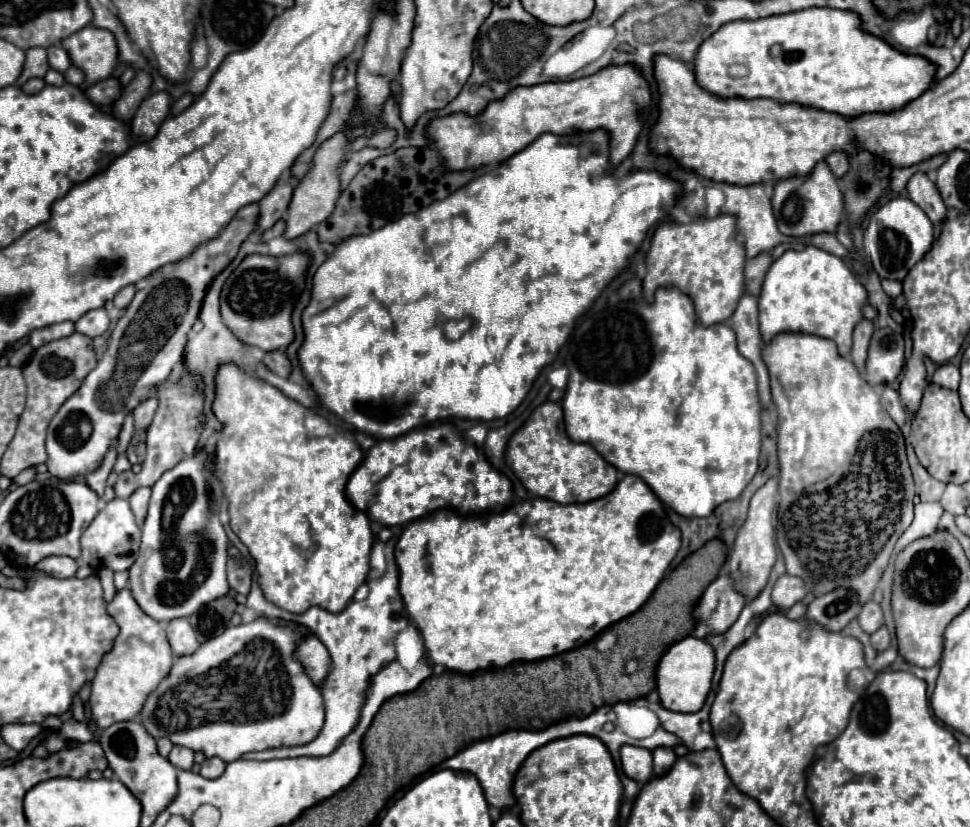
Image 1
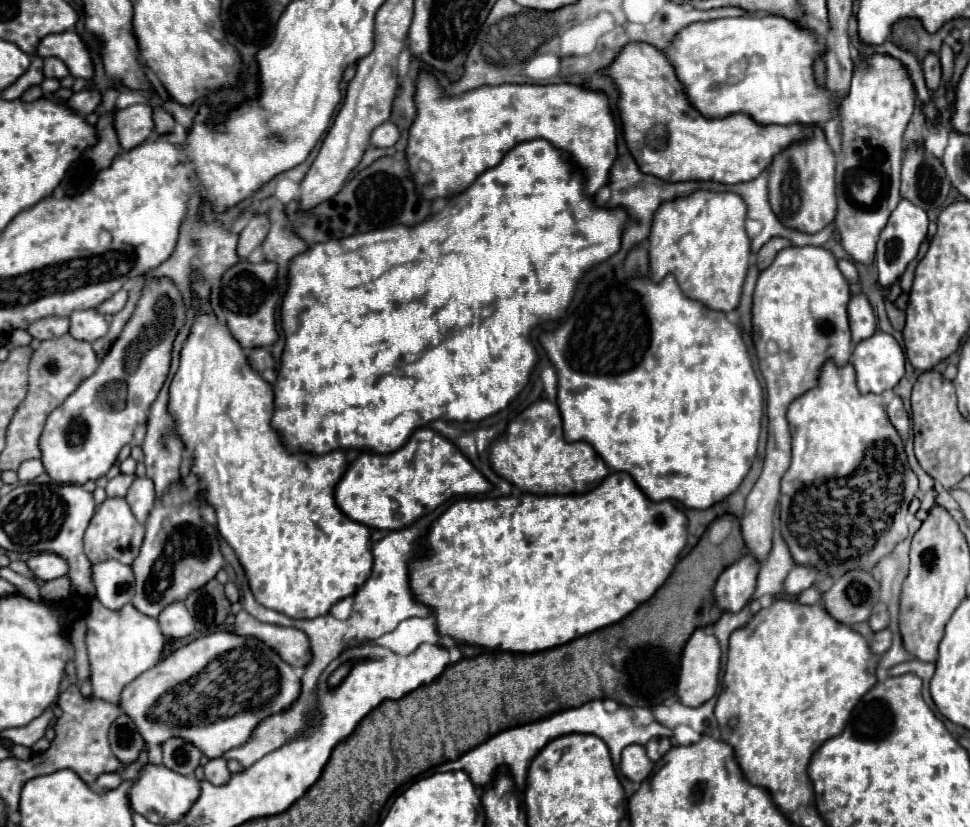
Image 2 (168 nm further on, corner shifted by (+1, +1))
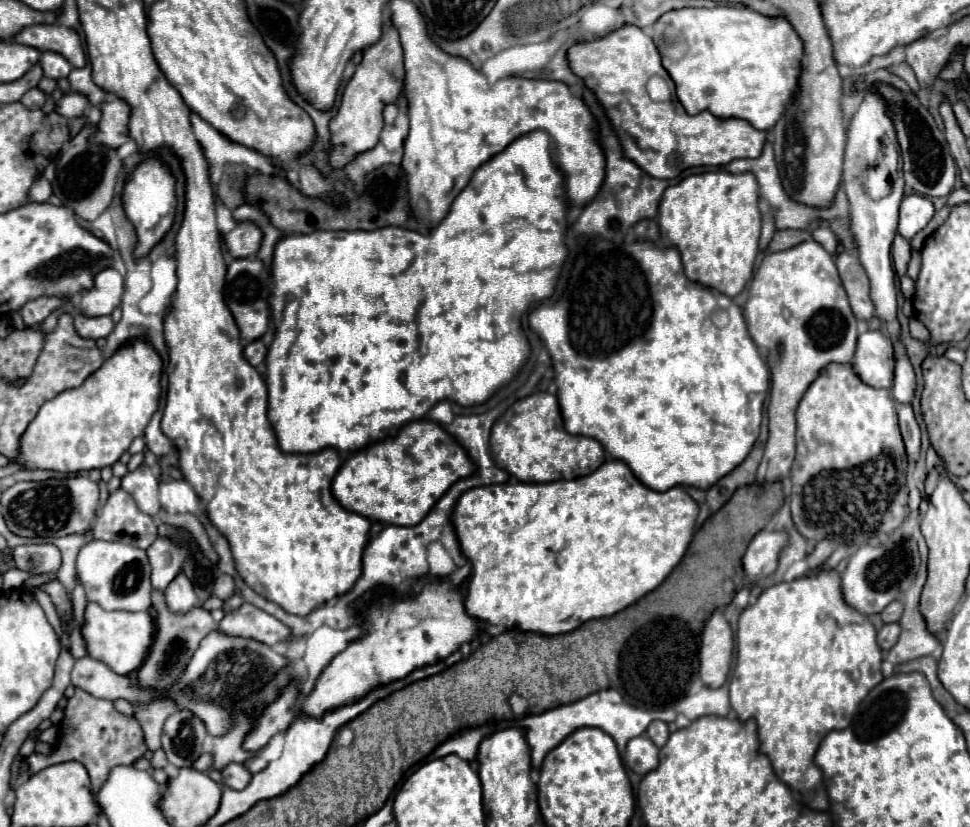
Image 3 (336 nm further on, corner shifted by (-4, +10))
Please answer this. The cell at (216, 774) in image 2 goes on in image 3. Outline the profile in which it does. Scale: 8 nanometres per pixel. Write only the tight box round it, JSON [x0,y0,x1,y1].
[221,764,251,790]

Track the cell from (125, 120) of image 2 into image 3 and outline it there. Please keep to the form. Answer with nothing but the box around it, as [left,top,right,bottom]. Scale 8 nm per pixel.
[91,98,131,148]

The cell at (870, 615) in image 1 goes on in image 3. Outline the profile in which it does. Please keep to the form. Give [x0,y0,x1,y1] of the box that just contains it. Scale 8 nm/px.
[881,600,903,622]

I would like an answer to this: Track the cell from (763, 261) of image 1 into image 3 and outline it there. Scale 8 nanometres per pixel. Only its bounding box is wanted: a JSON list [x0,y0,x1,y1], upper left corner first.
[769,230,811,252]

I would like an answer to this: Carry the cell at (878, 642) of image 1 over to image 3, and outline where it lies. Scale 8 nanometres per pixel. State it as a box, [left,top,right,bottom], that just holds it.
[877,624,899,650]

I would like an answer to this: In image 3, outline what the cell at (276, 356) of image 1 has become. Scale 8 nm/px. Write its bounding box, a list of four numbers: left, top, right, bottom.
[245,340,267,366]

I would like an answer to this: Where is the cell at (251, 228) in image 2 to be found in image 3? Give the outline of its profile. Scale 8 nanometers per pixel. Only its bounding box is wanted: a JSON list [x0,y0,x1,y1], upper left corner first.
[225,222,263,258]

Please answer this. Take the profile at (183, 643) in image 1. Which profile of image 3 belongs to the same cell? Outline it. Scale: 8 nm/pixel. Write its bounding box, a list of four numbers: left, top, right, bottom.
[165,574,201,614]

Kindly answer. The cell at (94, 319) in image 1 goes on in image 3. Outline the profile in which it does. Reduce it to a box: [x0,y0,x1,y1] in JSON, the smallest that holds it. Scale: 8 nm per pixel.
[75,312,113,338]

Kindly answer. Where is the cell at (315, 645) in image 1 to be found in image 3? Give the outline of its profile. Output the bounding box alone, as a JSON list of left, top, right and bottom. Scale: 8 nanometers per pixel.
[219,602,291,646]

